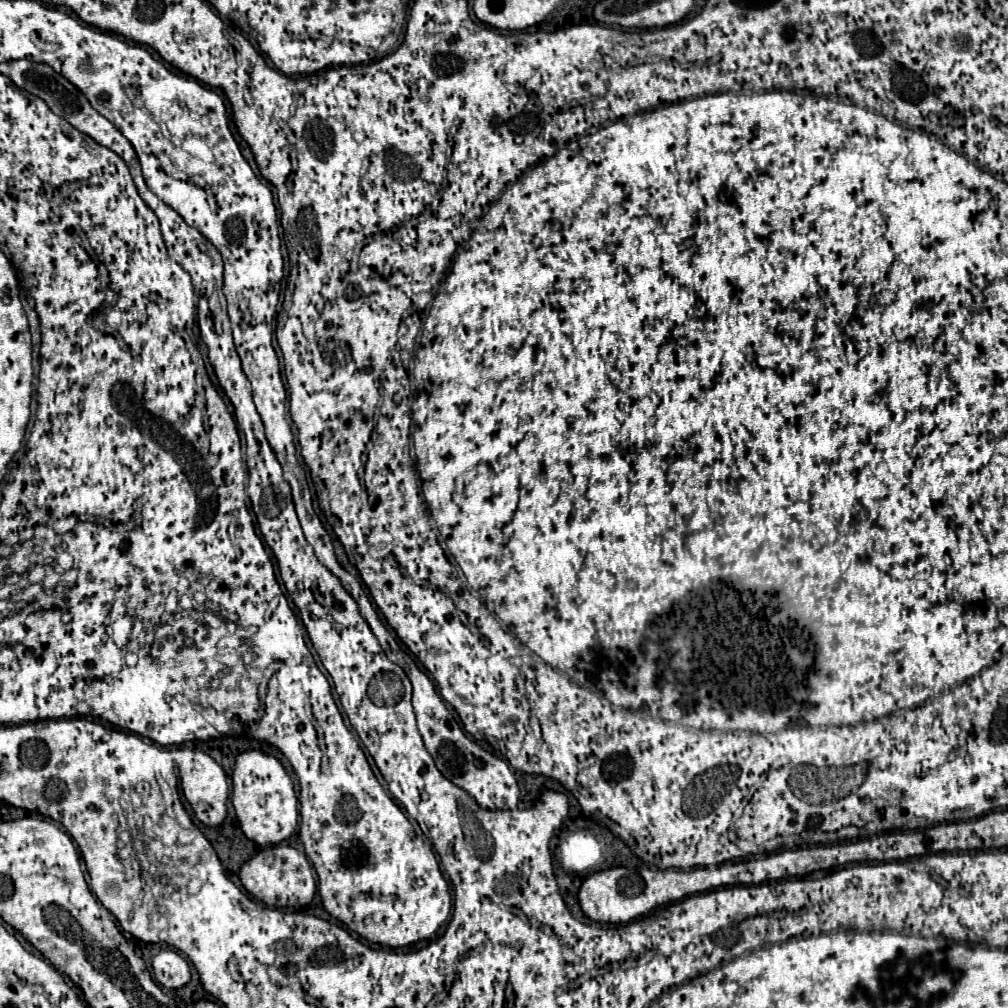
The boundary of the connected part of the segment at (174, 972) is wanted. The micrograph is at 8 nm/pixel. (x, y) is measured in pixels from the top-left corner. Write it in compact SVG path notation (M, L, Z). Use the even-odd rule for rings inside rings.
M162 950L152 960L154 978L164 988L182 988L190 982L188 962L174 950Z

